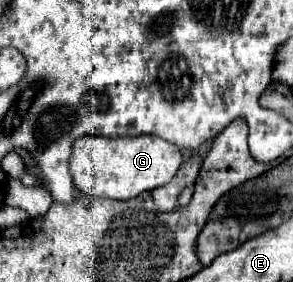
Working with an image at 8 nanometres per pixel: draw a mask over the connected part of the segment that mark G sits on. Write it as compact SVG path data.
M81 136L73 142L71 154L71 176L73 184L89 194L113 200L135 198L141 192L159 188L173 180L183 156L179 148L159 136L123 136L123 138L105 138L105 136Z

